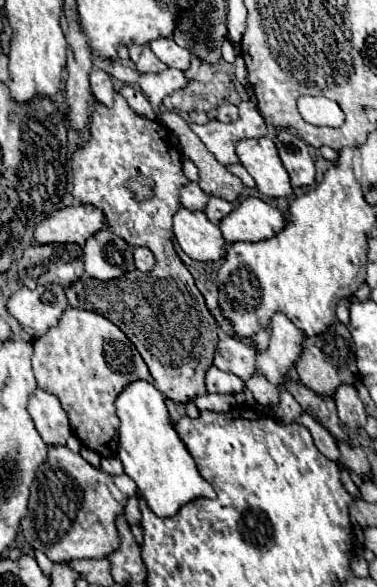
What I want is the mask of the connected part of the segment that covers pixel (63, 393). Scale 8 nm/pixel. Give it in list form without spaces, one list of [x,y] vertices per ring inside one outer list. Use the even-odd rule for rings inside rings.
[[[66,309],[56,327],[34,339],[32,369],[38,387],[60,399],[80,443],[92,451],[100,451],[100,457],[116,457],[120,419],[114,401],[128,383],[138,379],[152,381],[132,341],[100,313]]]

